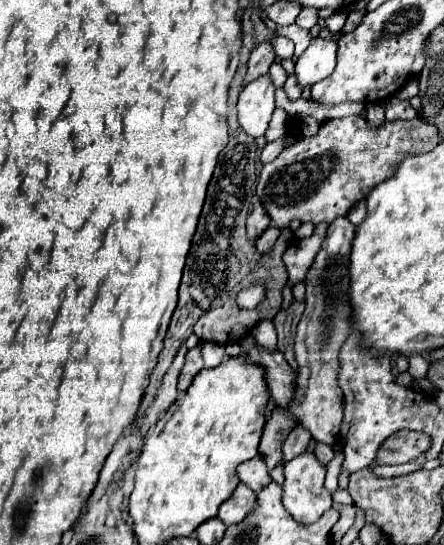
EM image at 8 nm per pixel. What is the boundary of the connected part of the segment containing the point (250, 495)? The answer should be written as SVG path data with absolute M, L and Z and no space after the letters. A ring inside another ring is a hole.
M238 484L238 488L232 492L228 502L224 502L218 510L218 518L226 524L232 526L234 522L240 522L248 510L252 510L256 502L256 494L252 490L246 490L244 484Z

